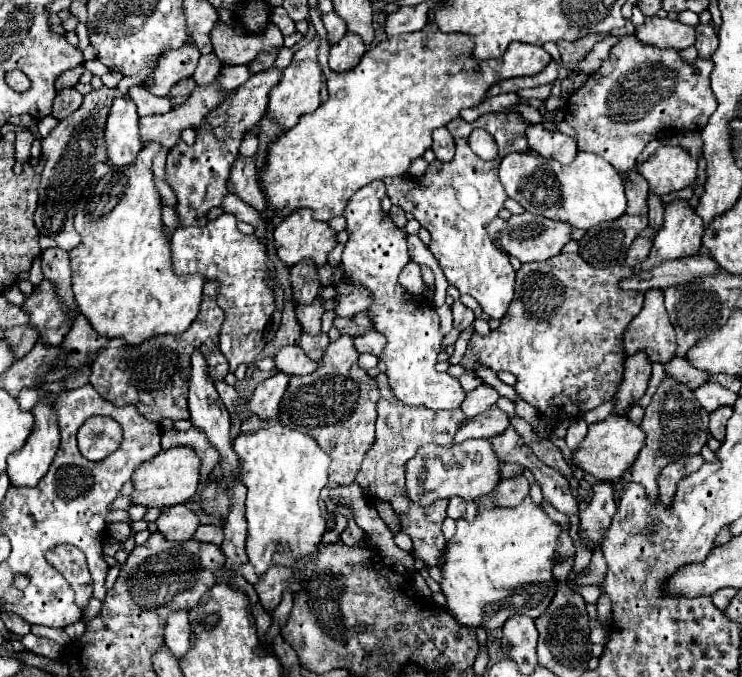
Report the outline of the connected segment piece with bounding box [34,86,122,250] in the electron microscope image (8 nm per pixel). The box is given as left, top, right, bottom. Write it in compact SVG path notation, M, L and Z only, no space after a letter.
M102 86L98 90L92 90L90 94L84 96L82 106L74 114L60 120L58 126L46 138L42 138L42 146L44 146L42 156L46 158L46 166L38 188L40 198L34 214L34 224L40 230L40 234L54 238L58 246L64 250L72 250L80 242L80 234L74 230L72 224L76 214L76 204L82 196L86 182L92 176L92 166L106 160L104 126L112 100L118 96L122 96L118 88Z

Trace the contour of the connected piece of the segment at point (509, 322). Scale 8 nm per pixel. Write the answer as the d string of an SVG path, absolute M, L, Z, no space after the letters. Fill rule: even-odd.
M558 254L546 262L522 264L516 272L514 300L510 302L506 316L502 316L500 326L480 342L478 332L474 332L460 364L466 370L488 366L494 372L512 372L516 376L514 388L518 396L552 420L576 418L594 410L596 406L612 400L622 382L626 360L622 334L644 304L644 292L624 292L618 286L622 278L632 274L634 270L630 266L592 268L578 254Z

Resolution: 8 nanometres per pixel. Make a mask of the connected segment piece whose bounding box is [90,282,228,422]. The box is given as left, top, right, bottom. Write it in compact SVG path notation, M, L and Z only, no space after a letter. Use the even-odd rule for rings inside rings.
M206 282L202 288L202 306L194 324L182 336L156 336L138 348L128 348L122 338L108 340L108 344L98 352L90 370L90 384L102 398L114 402L116 406L136 406L136 410L146 418L160 422L164 418L170 420L190 420L188 412L188 370L190 370L190 354L200 348L206 356L208 372L212 380L224 380L228 374L228 362L218 350L218 332L224 322L224 312L216 304L218 284Z

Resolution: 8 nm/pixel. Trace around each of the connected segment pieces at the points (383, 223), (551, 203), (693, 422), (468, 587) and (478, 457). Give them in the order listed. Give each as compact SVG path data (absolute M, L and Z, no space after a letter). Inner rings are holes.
M374 180L360 188L348 202L344 218L350 238L344 244L342 268L352 284L366 288L374 300L368 308L368 316L372 320L372 328L386 338L386 346L378 358L386 364L386 376L394 396L408 406L426 406L430 410L460 408L466 396L460 382L446 372L436 372L434 368L444 338L434 304L424 296L410 296L398 284L398 274L410 262L410 256L404 232L398 230L398 226L380 206L384 196L384 182Z
M532 150L512 152L500 162L500 182L508 198L524 206L526 212L568 222L572 228L588 230L600 222L616 220L626 212L626 196L618 172L594 152L578 152L576 160L568 166Z
M664 378L658 386L656 394L652 396L652 402L646 408L646 416L640 424L640 428L646 434L646 446L640 450L638 458L634 460L634 466L626 474L622 474L622 482L614 482L614 500L618 504L618 494L622 494L622 486L626 482L638 482L646 488L646 494L650 494L650 502L658 500L658 474L662 468L670 462L676 462L682 456L698 454L706 442L708 442L708 412L698 406L694 394L680 382L672 378Z
M524 498L516 508L490 508L476 514L474 522L458 520L456 534L446 544L446 562L442 566L440 588L446 596L446 606L458 624L474 628L502 628L504 622L514 614L526 614L538 618L550 600L556 594L556 584L552 578L552 566L556 558L556 542L560 526L548 518L542 506L532 504L530 498Z
M486 438L466 440L462 444L454 444L450 448L426 444L418 454L406 464L406 496L418 506L430 506L436 500L460 496L466 500L476 500L480 496L490 494L500 480L500 460L494 454L490 442Z

